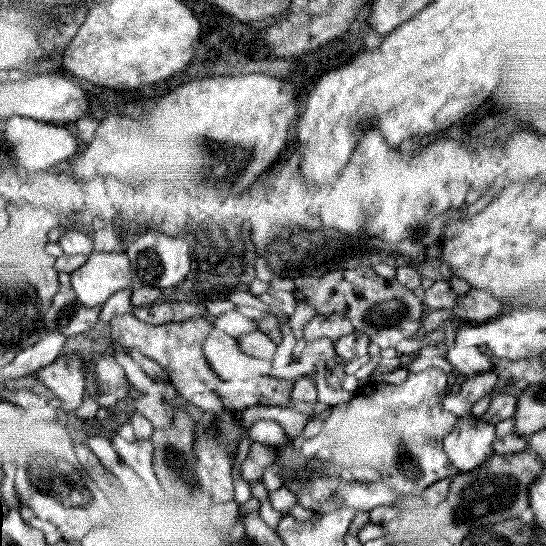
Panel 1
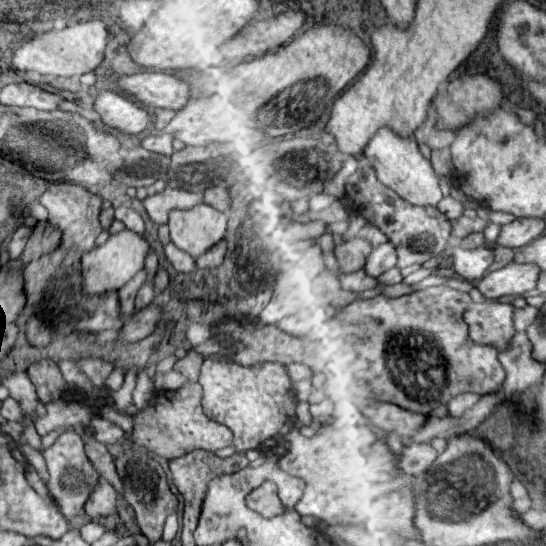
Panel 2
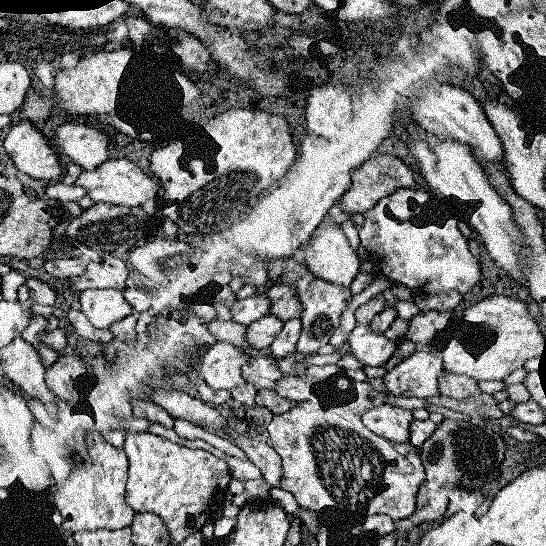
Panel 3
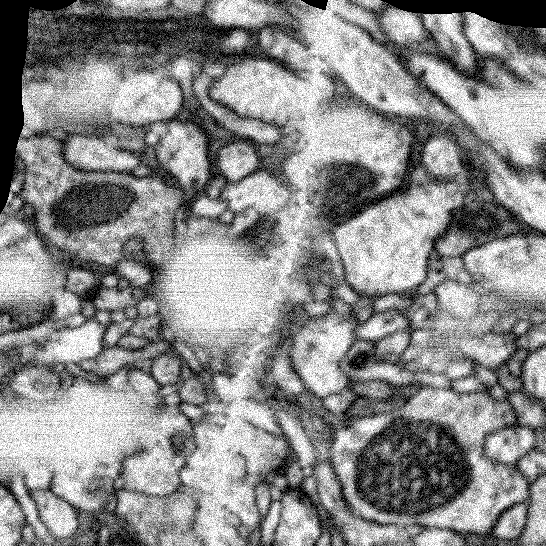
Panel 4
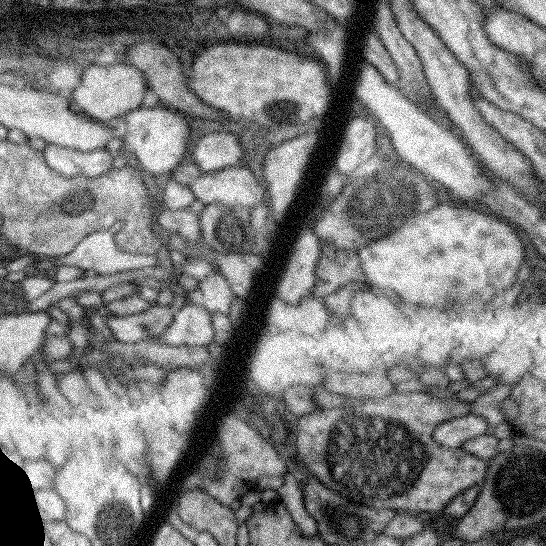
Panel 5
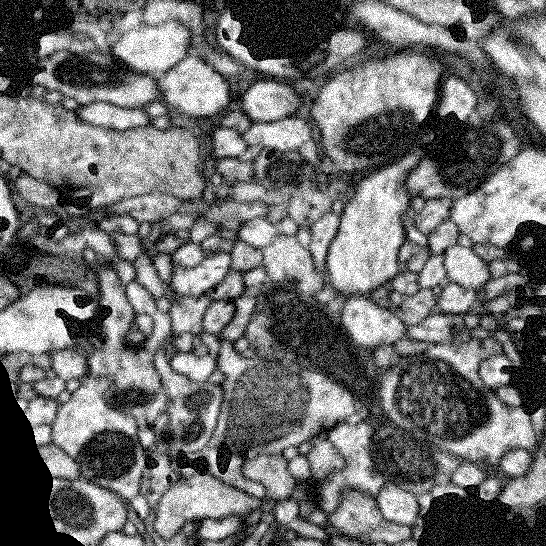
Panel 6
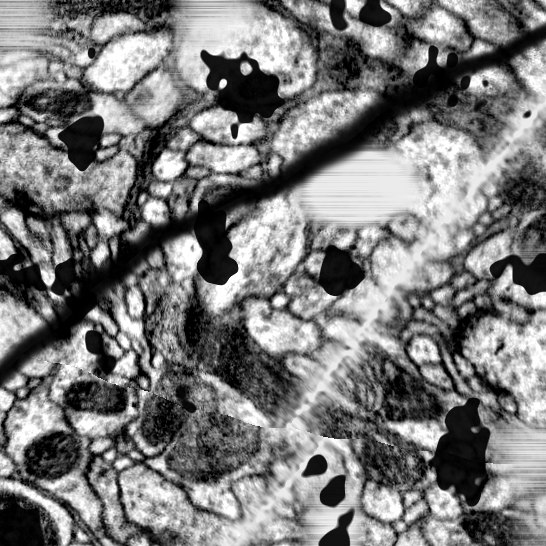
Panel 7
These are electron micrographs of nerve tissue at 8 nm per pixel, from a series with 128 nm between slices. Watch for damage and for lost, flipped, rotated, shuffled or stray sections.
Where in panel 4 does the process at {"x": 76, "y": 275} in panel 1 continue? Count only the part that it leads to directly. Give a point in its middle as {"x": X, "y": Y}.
{"x": 70, "y": 346}

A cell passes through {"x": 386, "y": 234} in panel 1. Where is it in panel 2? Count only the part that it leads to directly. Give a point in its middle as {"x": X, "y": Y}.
{"x": 429, "y": 135}

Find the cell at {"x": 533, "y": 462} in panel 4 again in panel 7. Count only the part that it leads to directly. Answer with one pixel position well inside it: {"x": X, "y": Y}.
{"x": 438, "y": 375}

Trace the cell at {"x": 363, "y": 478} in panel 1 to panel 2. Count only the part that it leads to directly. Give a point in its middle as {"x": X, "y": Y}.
{"x": 385, "y": 415}

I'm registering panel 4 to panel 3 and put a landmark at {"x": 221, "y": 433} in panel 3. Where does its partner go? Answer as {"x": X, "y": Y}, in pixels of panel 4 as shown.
{"x": 281, "y": 422}

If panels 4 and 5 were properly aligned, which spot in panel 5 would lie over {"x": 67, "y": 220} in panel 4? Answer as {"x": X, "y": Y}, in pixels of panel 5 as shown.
{"x": 26, "y": 223}

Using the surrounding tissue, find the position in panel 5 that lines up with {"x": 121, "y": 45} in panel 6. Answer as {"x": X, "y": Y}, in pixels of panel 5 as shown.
{"x": 99, "y": 83}

